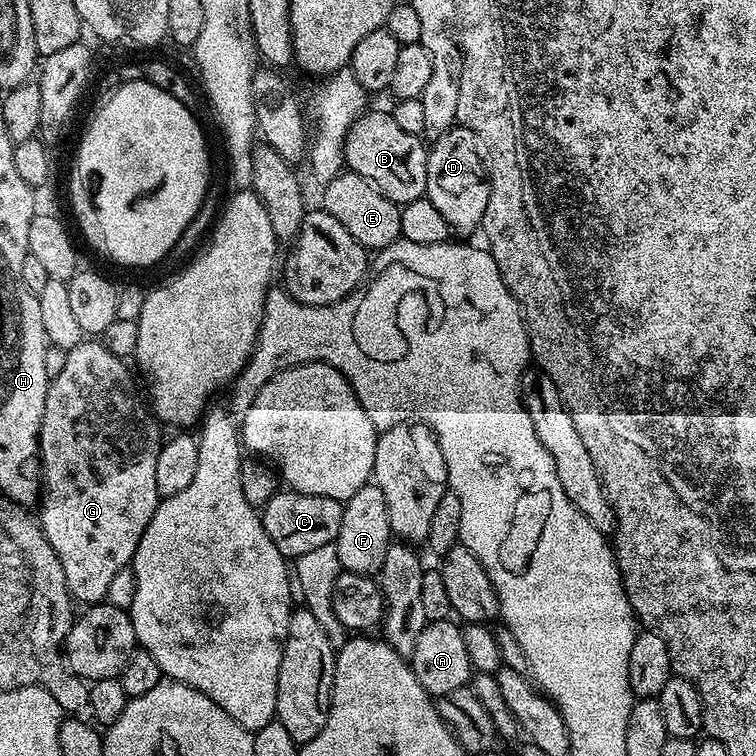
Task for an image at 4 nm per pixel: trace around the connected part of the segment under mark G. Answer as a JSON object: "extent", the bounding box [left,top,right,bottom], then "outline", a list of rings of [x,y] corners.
{"extent":[38,338,162,606],"outline":[[[85,338],[81,340],[78,346],[67,349],[66,366],[62,366],[60,373],[51,377],[48,381],[46,406],[40,423],[38,459],[42,473],[42,491],[38,497],[38,509],[40,508],[38,523],[40,529],[44,531],[46,542],[50,542],[54,554],[58,554],[58,562],[62,562],[69,596],[72,597],[73,601],[80,603],[81,600],[81,605],[84,606],[101,603],[107,597],[104,595],[107,594],[108,587],[115,582],[116,575],[123,568],[125,571],[131,565],[134,554],[138,550],[138,542],[142,538],[146,526],[150,526],[150,518],[154,518],[154,510],[160,505],[162,499],[154,482],[154,469],[158,467],[158,454],[162,443],[162,435],[160,436],[162,425],[152,415],[149,405],[143,399],[140,401],[136,397],[136,392],[132,389],[132,376],[128,373],[128,368],[124,364],[127,363],[121,357],[110,354],[110,350],[106,350],[104,343],[96,338]]]}

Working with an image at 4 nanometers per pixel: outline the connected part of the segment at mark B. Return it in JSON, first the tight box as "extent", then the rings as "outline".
{"extent":[344,110,428,204],"outline":[[[365,110],[352,121],[344,138],[344,164],[347,171],[366,178],[366,182],[373,184],[395,204],[409,204],[426,193],[428,148],[420,136],[401,130],[398,122],[394,122],[391,111]]]}

